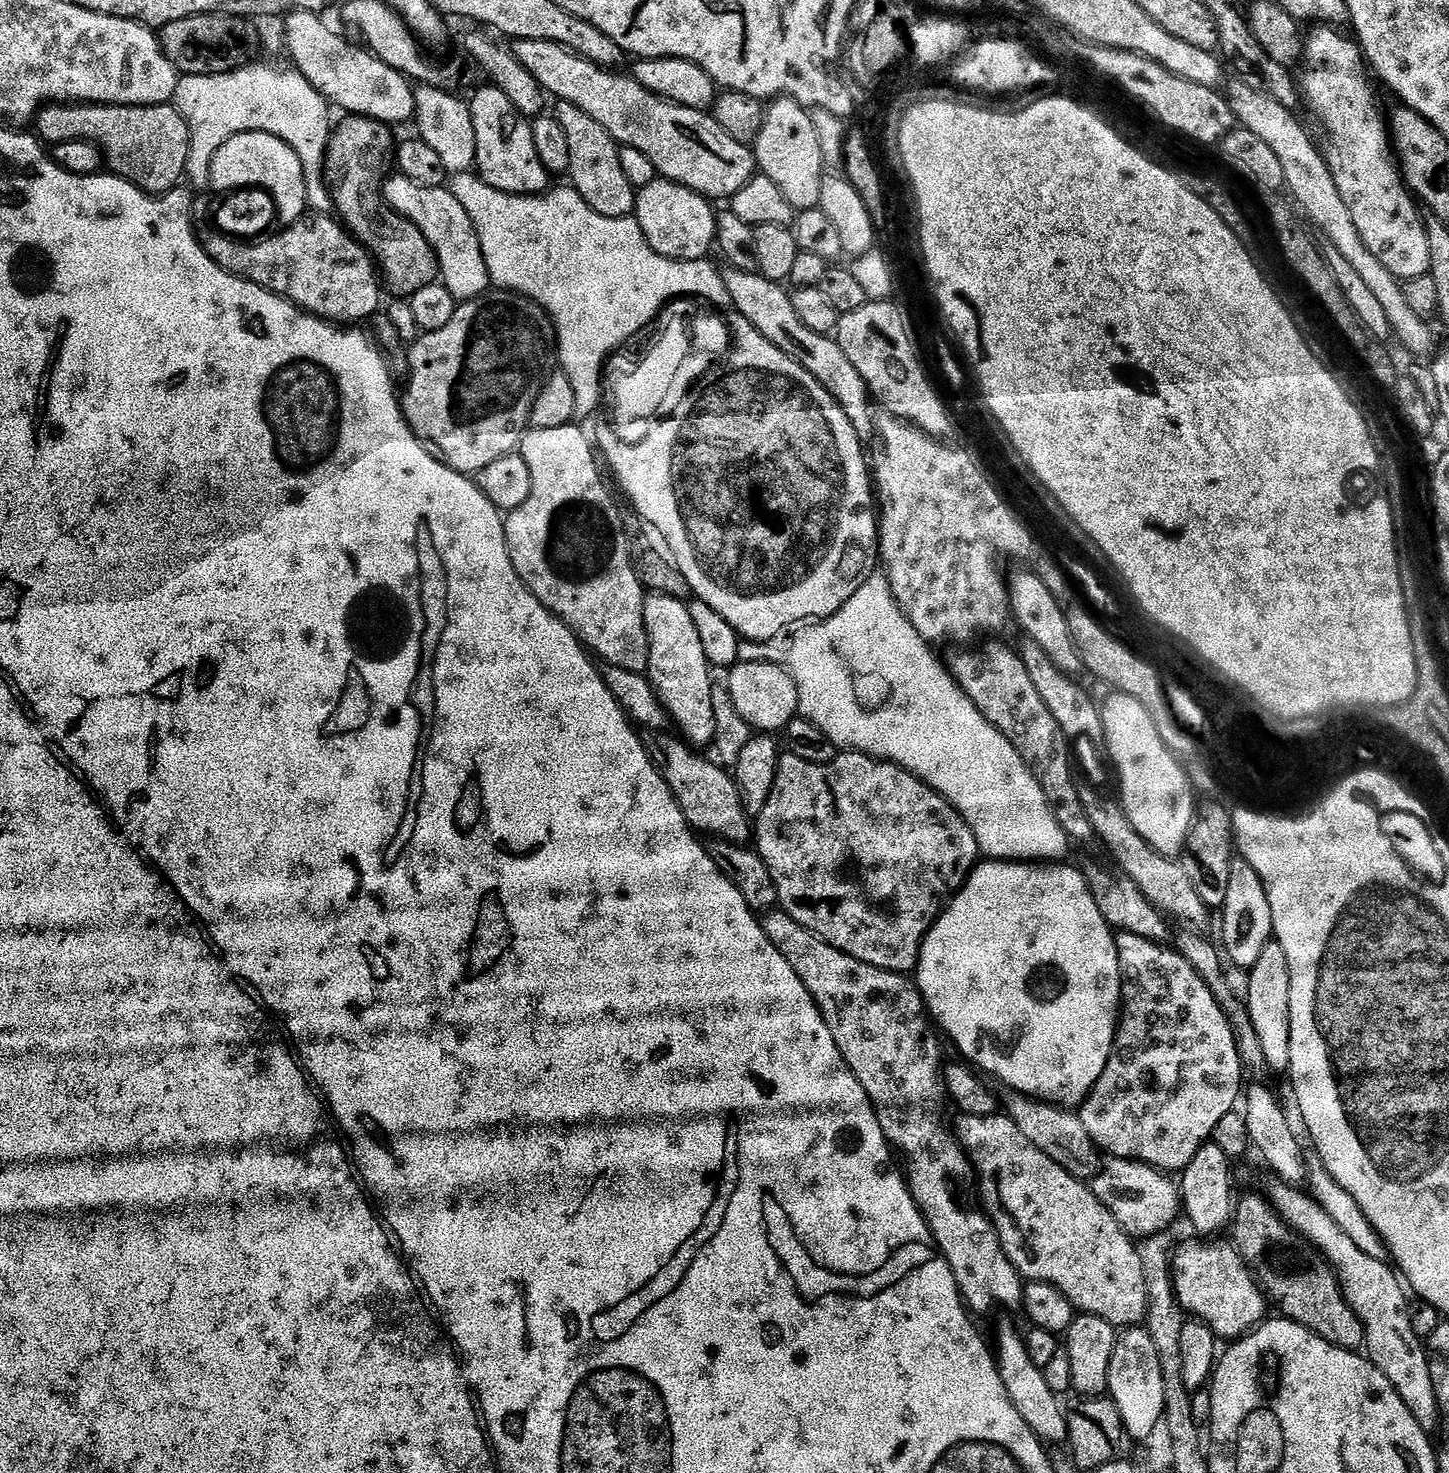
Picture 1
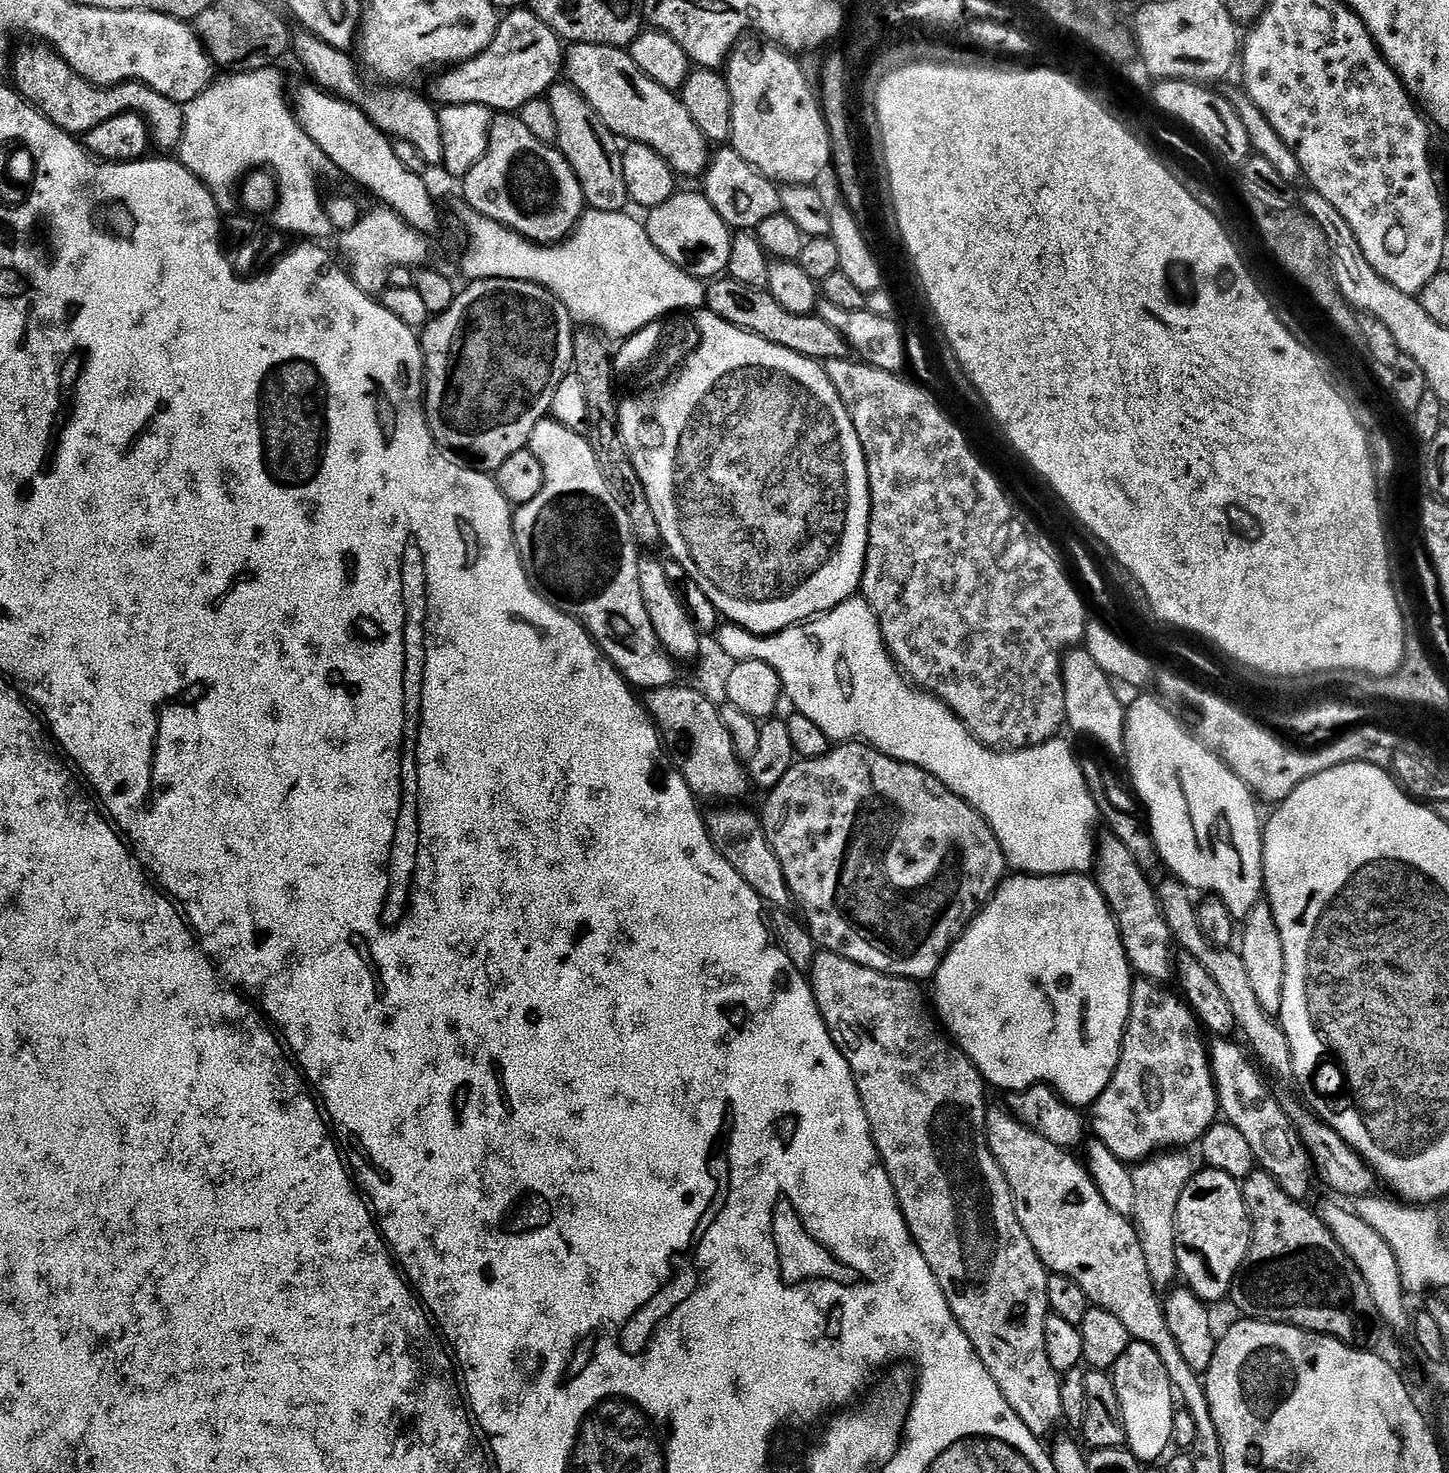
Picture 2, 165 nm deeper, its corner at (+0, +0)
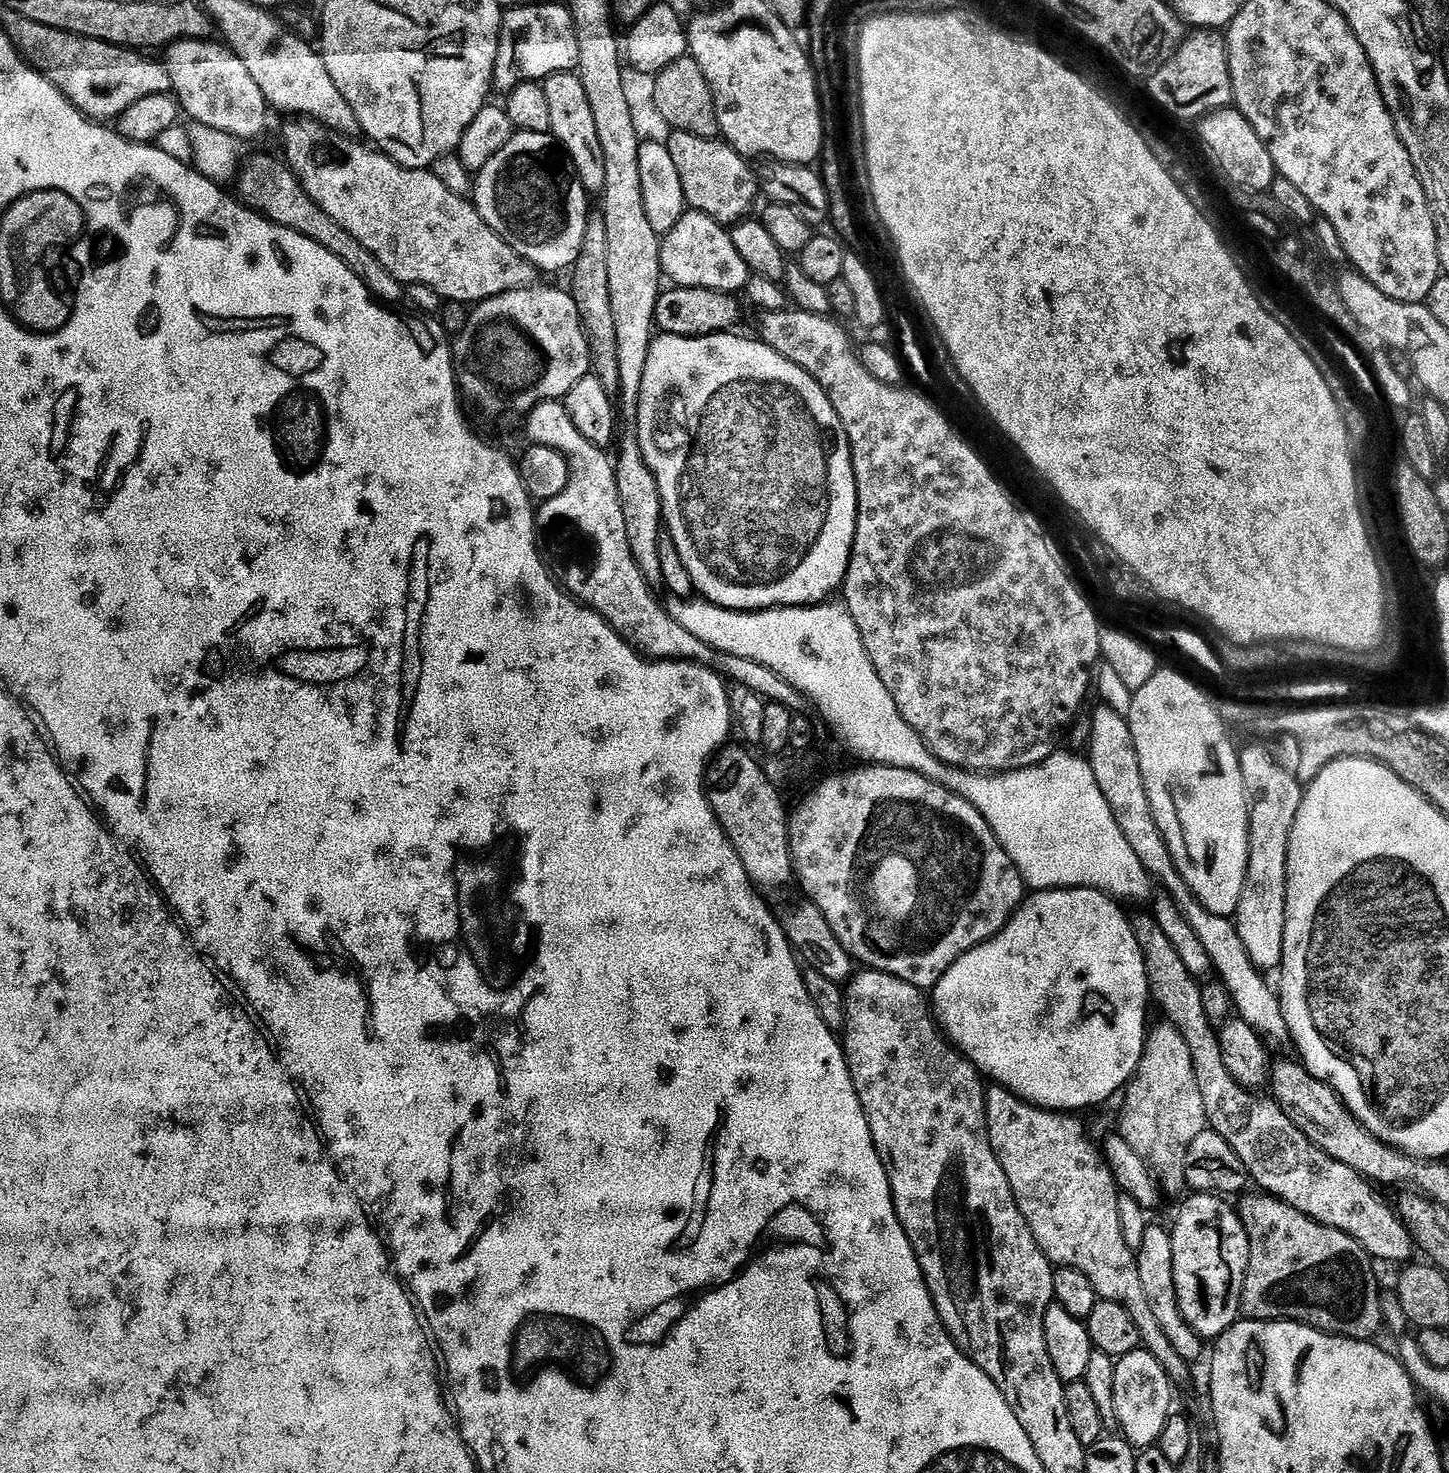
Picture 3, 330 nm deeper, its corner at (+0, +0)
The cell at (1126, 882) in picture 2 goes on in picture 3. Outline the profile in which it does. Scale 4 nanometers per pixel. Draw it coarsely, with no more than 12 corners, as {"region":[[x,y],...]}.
{"region":[[1155,915],[1135,917],[1151,999],[1180,1031],[1208,1128],[1249,1177],[1373,1261],[1412,1236],[1330,1158],[1222,1062],[1220,1037]]}

